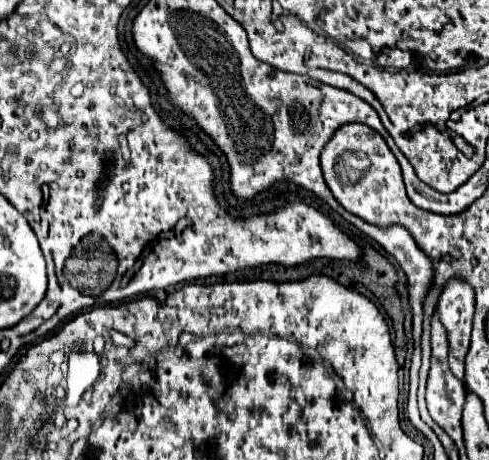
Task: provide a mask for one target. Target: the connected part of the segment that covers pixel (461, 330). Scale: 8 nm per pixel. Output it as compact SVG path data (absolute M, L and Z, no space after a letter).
M463 280L447 284L439 300L439 320L449 340L449 368L461 380L465 372L465 354L469 350L471 322L473 322L473 288Z

